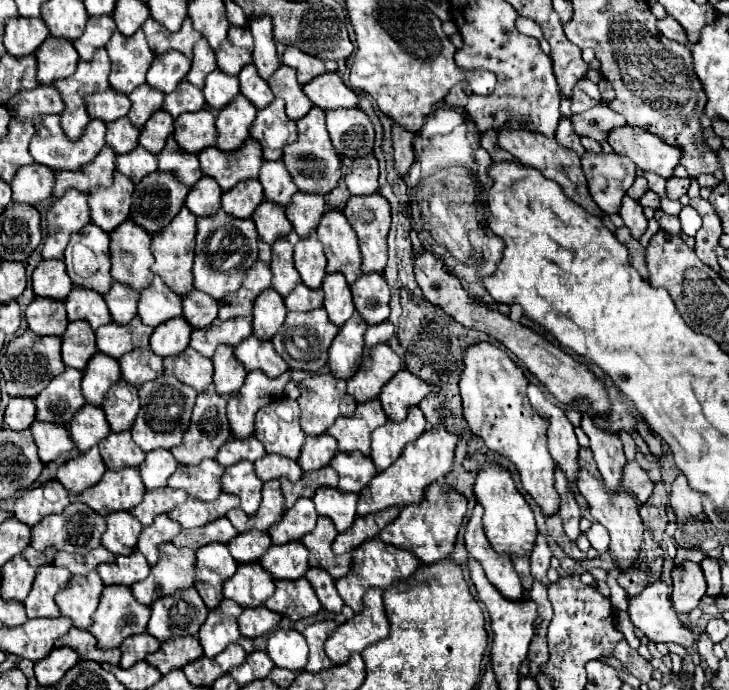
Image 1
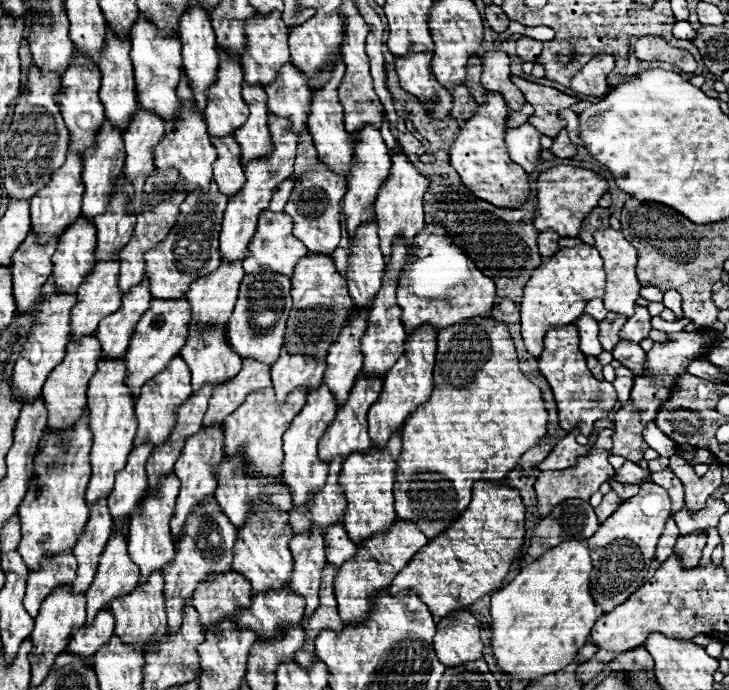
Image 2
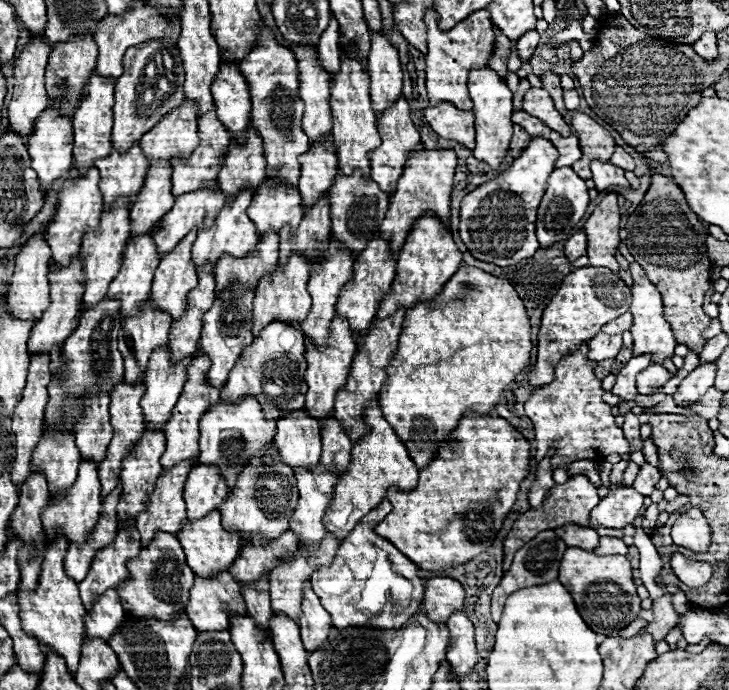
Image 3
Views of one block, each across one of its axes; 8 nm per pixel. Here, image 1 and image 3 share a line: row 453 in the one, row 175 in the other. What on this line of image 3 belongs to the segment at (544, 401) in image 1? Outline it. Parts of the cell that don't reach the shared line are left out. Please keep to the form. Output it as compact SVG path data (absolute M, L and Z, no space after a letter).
M570 166L564 168L556 168L550 178L548 178L548 188L546 194L538 206L538 222L536 222L536 236L542 248L548 248L554 242L566 240L568 232L576 228L576 224L582 220L586 206L588 206L590 198L588 198L588 186L584 184L584 180L580 176L574 174L574 170Z

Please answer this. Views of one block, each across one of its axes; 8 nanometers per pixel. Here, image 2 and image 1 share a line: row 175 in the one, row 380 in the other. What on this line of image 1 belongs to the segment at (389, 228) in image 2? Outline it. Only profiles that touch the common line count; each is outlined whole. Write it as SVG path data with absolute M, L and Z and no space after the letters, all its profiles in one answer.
M402 368L388 384L384 384L378 400L390 422L402 422L410 408L418 406L420 400L432 392L432 386L420 382L406 368Z

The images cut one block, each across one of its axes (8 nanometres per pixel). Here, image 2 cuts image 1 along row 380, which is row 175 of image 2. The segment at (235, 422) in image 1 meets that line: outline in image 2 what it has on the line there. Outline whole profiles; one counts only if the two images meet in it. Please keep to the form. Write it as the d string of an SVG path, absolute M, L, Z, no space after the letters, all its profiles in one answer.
M270 112L268 126L272 134L272 150L266 152L266 156L262 156L260 160L252 160L248 162L248 166L244 166L246 182L240 188L240 192L228 200L228 208L224 212L224 222L222 222L222 232L220 232L220 252L224 260L242 260L246 256L248 242L252 240L256 232L258 214L268 208L276 186L292 174L296 146L298 146L298 136L292 132L292 122L288 118L280 118Z

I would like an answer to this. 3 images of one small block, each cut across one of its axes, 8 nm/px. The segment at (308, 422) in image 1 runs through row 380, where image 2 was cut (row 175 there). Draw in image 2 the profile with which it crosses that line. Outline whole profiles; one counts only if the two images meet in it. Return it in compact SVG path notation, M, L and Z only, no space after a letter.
M318 162L312 170L304 172L298 184L294 186L288 204L284 208L286 214L294 218L294 236L306 244L310 252L332 254L340 242L340 202L346 192L346 176L332 172L326 164Z

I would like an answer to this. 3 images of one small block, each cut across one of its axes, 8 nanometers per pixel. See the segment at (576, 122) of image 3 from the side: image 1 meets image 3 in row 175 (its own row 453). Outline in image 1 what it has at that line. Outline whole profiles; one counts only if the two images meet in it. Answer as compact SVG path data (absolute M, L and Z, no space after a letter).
M580 448L578 450L578 466L580 466L580 472L578 472L578 492L586 498L586 502L590 504L590 514L594 516L594 520L598 520L610 534L610 552L616 560L618 566L630 566L636 556L638 556L638 548L642 544L642 518L638 514L638 502L636 498L626 492L624 488L616 490L616 492L608 492L606 486L604 486L604 480L596 468L596 462L592 460L592 452L590 448Z

